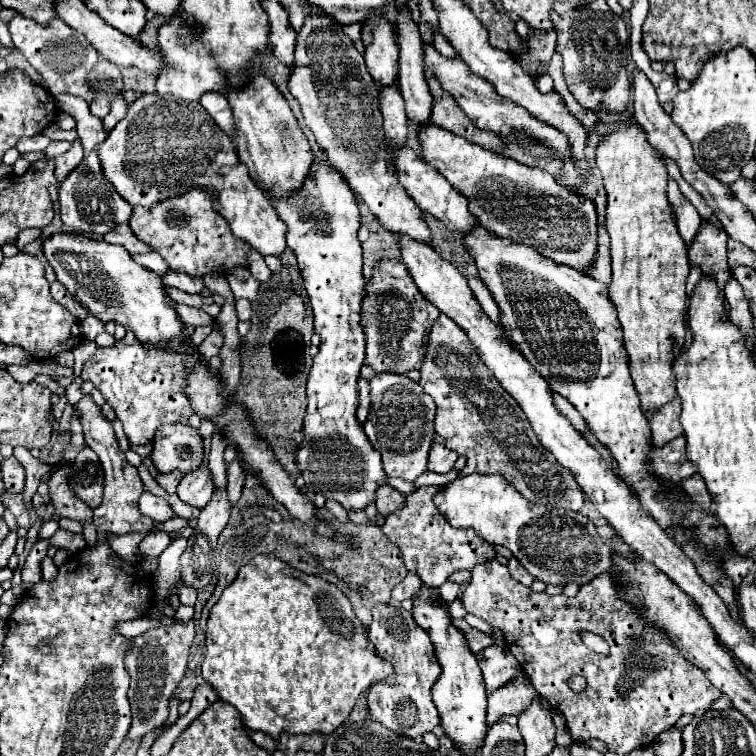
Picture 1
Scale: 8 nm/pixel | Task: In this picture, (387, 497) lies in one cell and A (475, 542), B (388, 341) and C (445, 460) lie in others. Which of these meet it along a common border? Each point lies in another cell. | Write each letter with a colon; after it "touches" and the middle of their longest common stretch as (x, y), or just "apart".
A: touches (397, 508)
B: apart
C: apart

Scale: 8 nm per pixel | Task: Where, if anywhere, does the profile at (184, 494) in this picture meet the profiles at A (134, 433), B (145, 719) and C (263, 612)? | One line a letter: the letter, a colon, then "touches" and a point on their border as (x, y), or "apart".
A: apart
B: apart
C: apart

